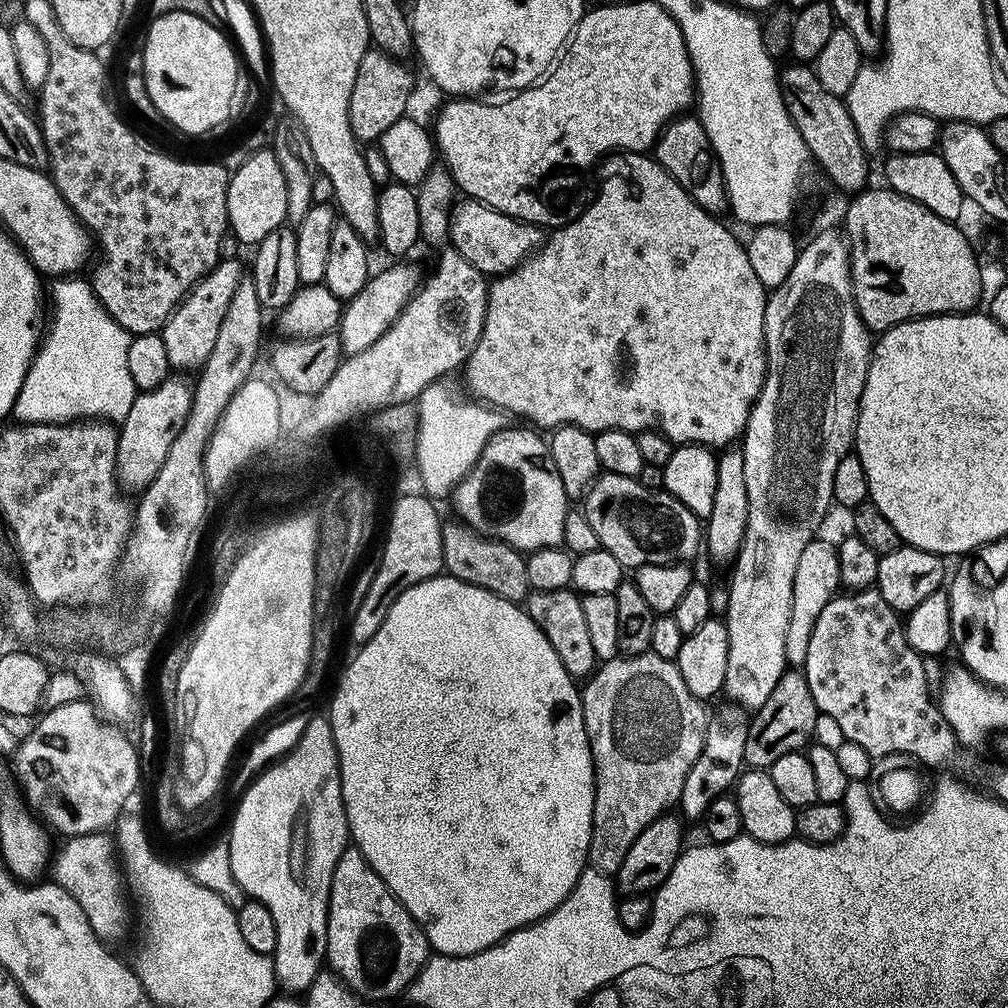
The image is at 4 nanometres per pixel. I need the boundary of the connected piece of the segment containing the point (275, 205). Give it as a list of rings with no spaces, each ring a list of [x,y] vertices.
[[[271,147],[252,154],[231,173],[226,194],[228,226],[242,243],[255,246],[276,228],[285,227],[287,216],[286,177]]]

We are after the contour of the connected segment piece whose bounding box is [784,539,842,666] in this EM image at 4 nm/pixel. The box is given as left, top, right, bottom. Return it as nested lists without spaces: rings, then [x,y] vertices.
[[[818,539],[810,542],[798,560],[798,570],[794,574],[794,594],[790,606],[790,626],[786,626],[785,661],[792,666],[802,666],[806,662],[806,650],[810,646],[810,634],[814,634],[814,622],[818,614],[826,610],[826,602],[841,591],[840,567],[838,566],[837,547],[827,545]]]

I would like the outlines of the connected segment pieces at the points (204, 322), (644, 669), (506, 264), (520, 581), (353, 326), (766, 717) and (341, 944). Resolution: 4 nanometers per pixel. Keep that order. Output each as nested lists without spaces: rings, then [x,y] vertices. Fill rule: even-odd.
[[[221,259],[216,268],[204,276],[170,314],[170,318],[158,334],[166,346],[169,366],[172,370],[180,374],[188,374],[184,372],[195,373],[204,367],[206,358],[210,358],[210,350],[214,350],[218,332],[222,330],[222,320],[230,310],[230,298],[234,298],[234,290],[238,290],[240,281],[245,279],[245,276],[245,265],[243,268],[236,260]]]
[[[650,650],[640,656],[603,661],[587,677],[580,701],[592,751],[592,765],[596,771],[587,863],[596,872],[614,874],[642,832],[679,805],[682,786],[686,786],[686,774],[690,774],[694,762],[698,762],[698,754],[702,754],[704,749],[710,712],[704,709],[707,708],[705,701],[690,694],[675,660],[658,658],[658,654]]]
[[[471,198],[461,201],[451,213],[450,244],[457,248],[466,262],[472,263],[486,277],[505,276],[540,247],[542,232],[537,225],[516,220]]]
[[[445,523],[442,534],[443,571],[467,584],[490,590],[498,598],[508,600],[511,604],[527,601],[530,595],[526,578],[526,559],[517,549],[503,544],[480,533],[469,530],[463,523]]]
[[[396,262],[393,268],[384,268],[380,273],[369,275],[366,286],[362,286],[362,290],[358,290],[355,298],[347,301],[343,305],[342,315],[338,325],[338,335],[340,338],[340,347],[345,353],[351,354],[366,350],[376,339],[386,334],[388,328],[403,313],[404,307],[411,302],[413,296],[417,293],[422,284],[420,272],[412,264],[404,264],[408,262]]]
[[[794,668],[786,670],[773,693],[763,706],[755,711],[754,720],[749,721],[744,751],[745,763],[754,770],[767,770],[778,758],[782,758],[783,754],[799,751],[814,736],[819,715],[804,674]]]
[[[349,846],[344,849],[342,858],[338,858],[338,866],[334,866],[334,874],[328,881],[328,907],[326,909],[326,939],[322,945],[323,951],[326,953],[326,964],[328,964],[333,973],[343,983],[347,984],[357,996],[363,998],[365,1001],[371,1000],[392,1000],[395,996],[403,997],[408,991],[408,987],[416,980],[416,975],[424,969],[428,962],[430,955],[430,945],[428,939],[424,937],[424,932],[420,925],[416,923],[416,919],[412,917],[404,908],[403,904],[392,895],[392,891],[386,886],[386,882],[382,882],[382,878],[370,866],[368,859],[361,854],[359,848]]]

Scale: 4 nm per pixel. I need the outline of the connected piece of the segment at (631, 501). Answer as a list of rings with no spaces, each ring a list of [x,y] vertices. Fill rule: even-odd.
[[[604,472],[596,477],[591,488],[583,497],[582,513],[588,520],[590,527],[597,535],[601,549],[614,558],[626,570],[635,570],[647,564],[678,564],[681,562],[692,562],[699,552],[702,552],[702,520],[682,502],[678,502],[669,492],[655,492],[646,490],[646,486],[640,484],[635,476],[623,476],[613,472]]]

